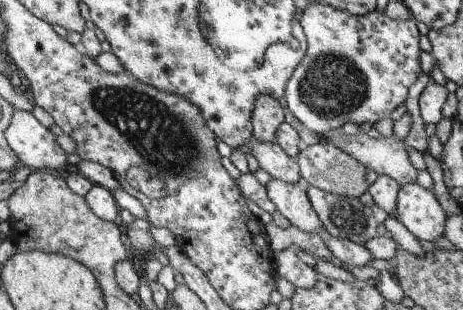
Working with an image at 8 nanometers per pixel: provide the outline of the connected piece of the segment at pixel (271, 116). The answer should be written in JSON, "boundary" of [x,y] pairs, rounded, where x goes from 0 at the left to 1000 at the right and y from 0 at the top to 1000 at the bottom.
{"boundary":[[[559,306],[546,352],[546,445],[568,461],[594,458],[598,416],[616,394],[613,361],[600,323]]]}

